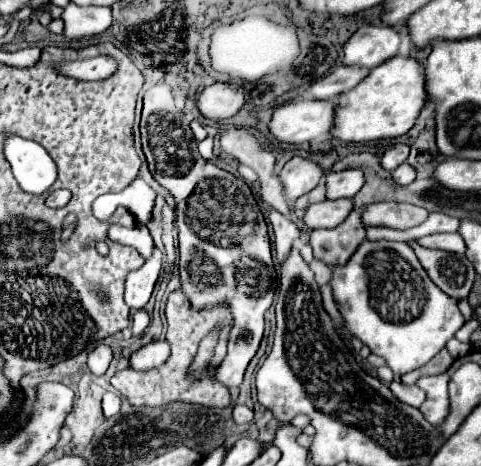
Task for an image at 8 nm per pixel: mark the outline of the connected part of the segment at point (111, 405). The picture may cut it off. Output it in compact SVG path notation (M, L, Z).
M111 392L105 393L102 399L102 410L106 418L120 413L121 398Z

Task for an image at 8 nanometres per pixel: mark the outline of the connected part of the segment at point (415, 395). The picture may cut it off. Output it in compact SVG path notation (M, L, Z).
M391 382L389 388L401 402L411 404L415 408L419 408L425 402L425 392L419 386L407 386L403 382Z

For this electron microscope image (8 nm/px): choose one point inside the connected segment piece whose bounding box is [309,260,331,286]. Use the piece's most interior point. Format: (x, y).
(322, 274)

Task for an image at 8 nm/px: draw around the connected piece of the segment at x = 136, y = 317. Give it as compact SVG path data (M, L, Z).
M141 309L137 311L132 317L133 335L134 336L141 335L146 329L146 326L148 326L149 322L150 322L150 317L145 310Z

